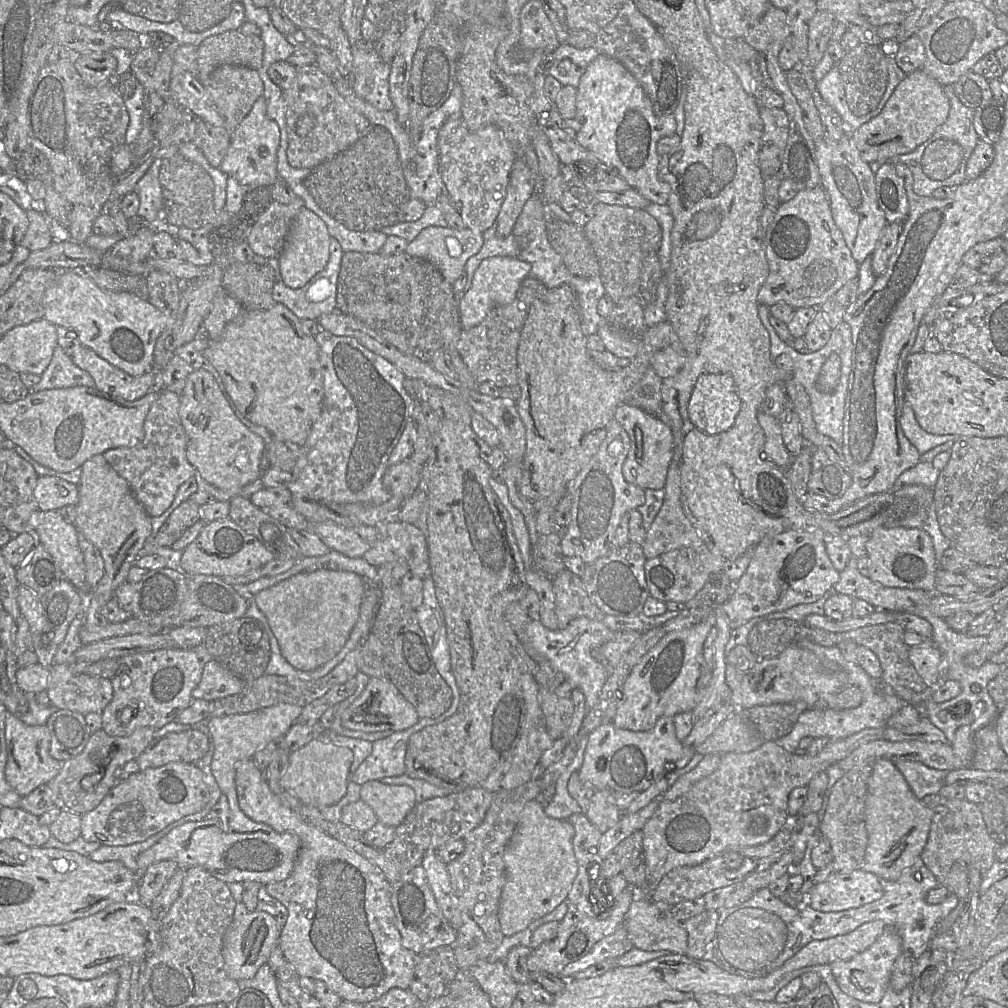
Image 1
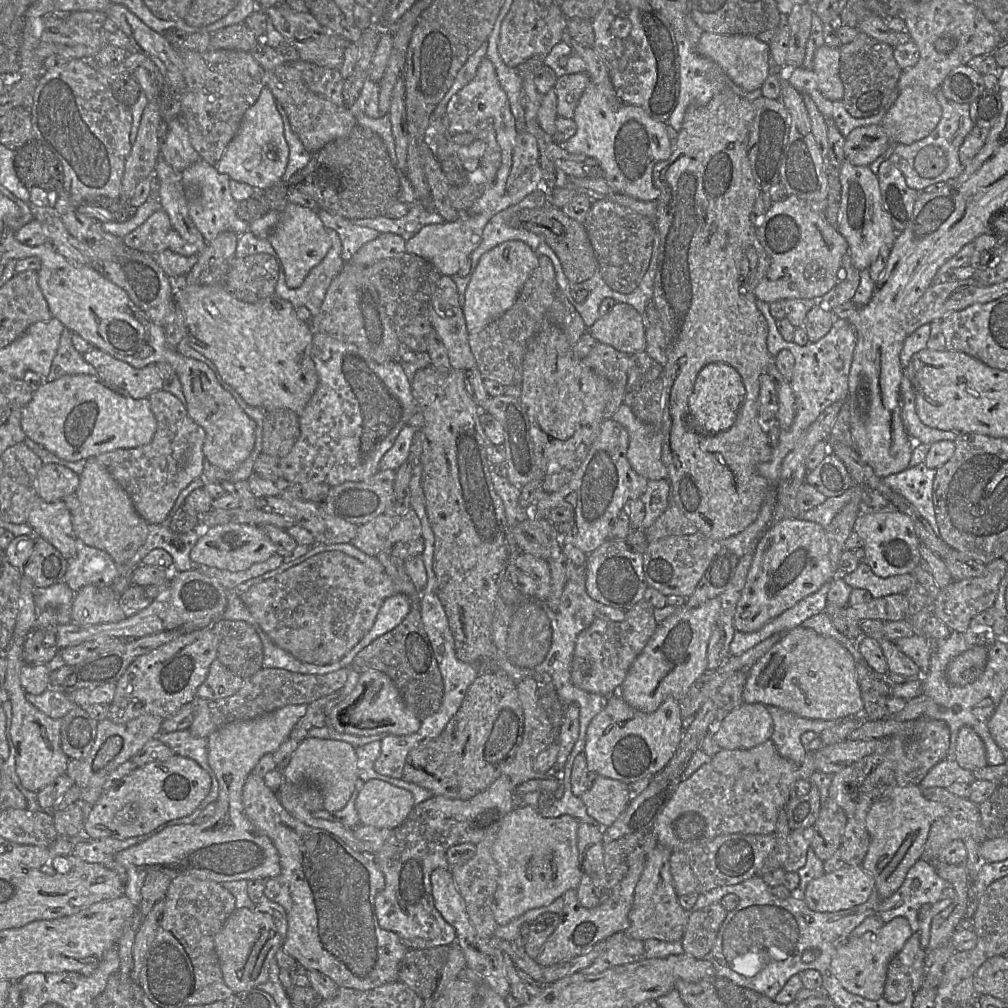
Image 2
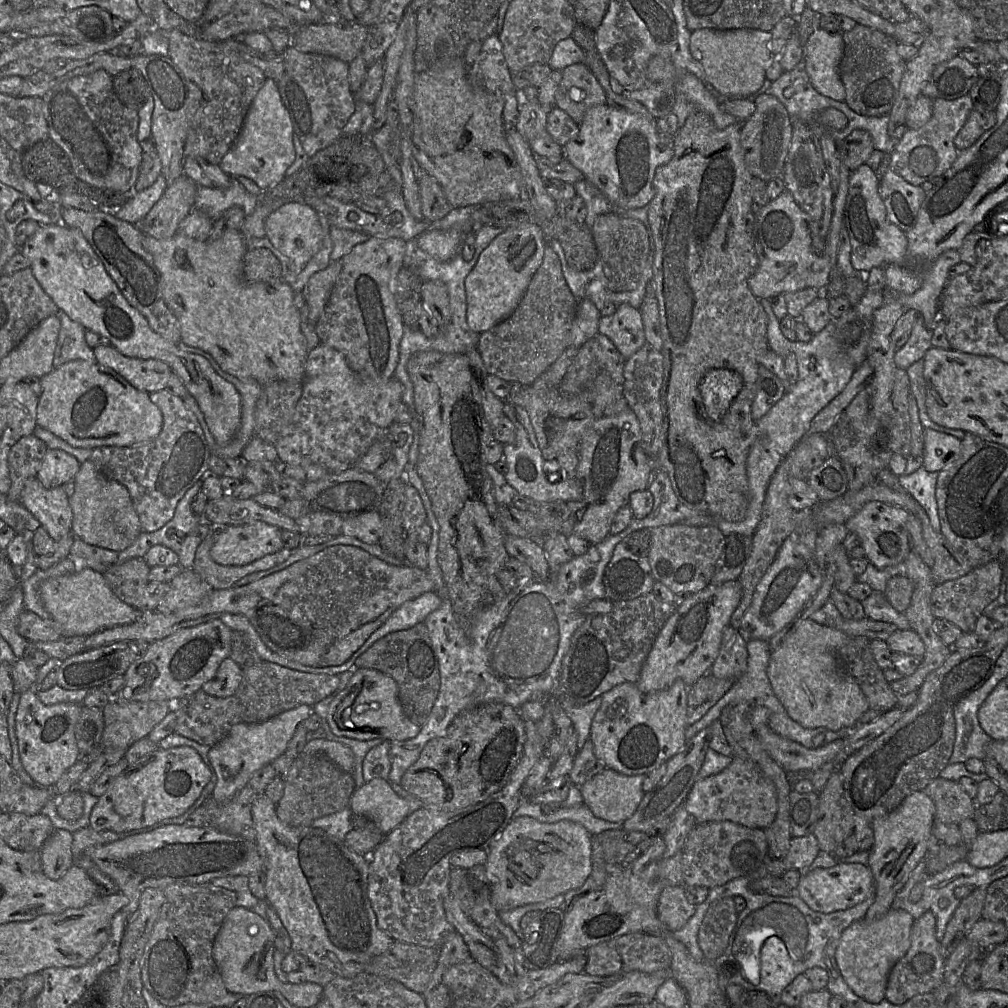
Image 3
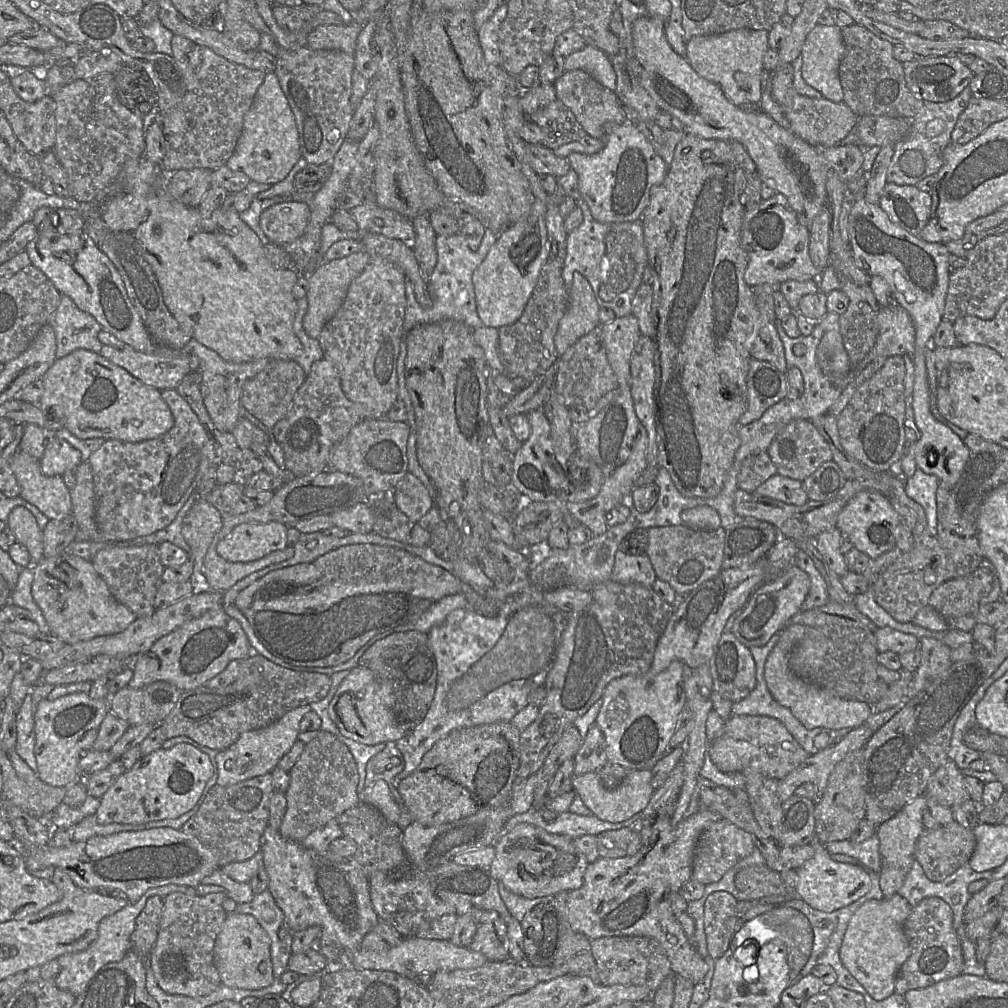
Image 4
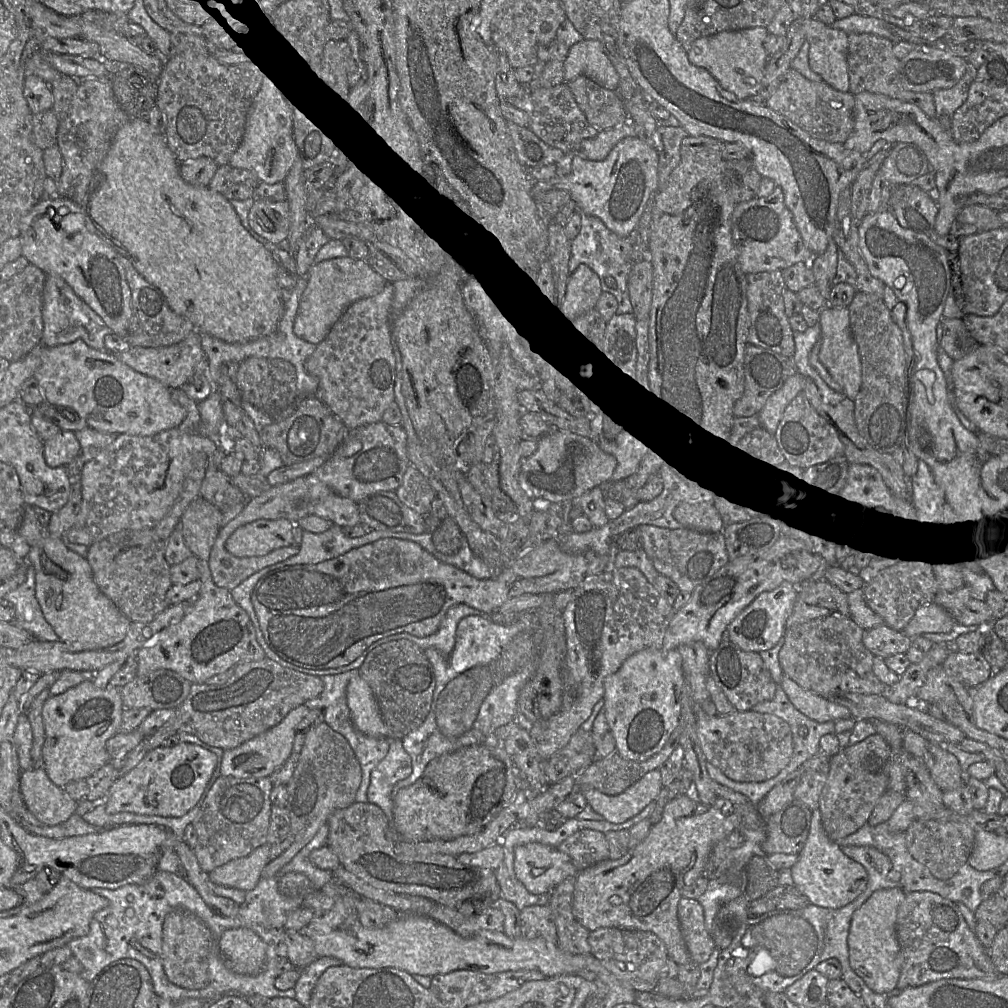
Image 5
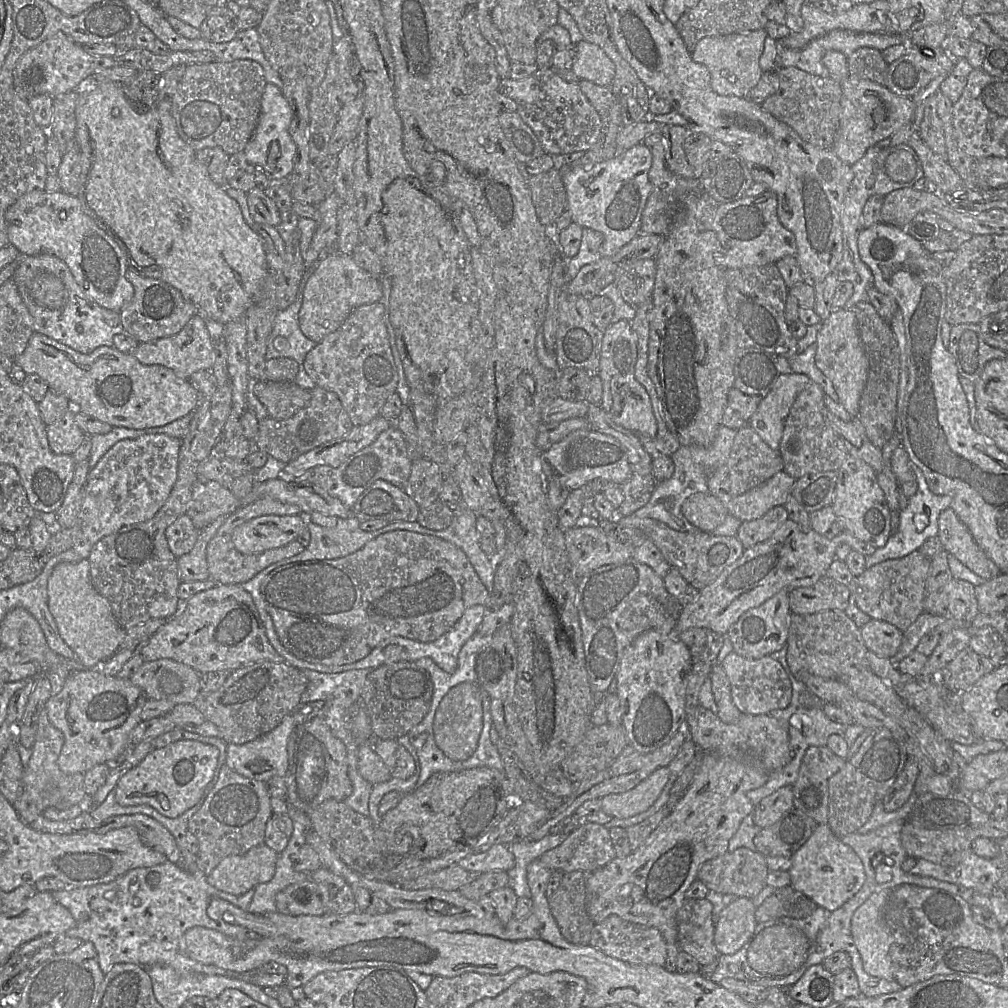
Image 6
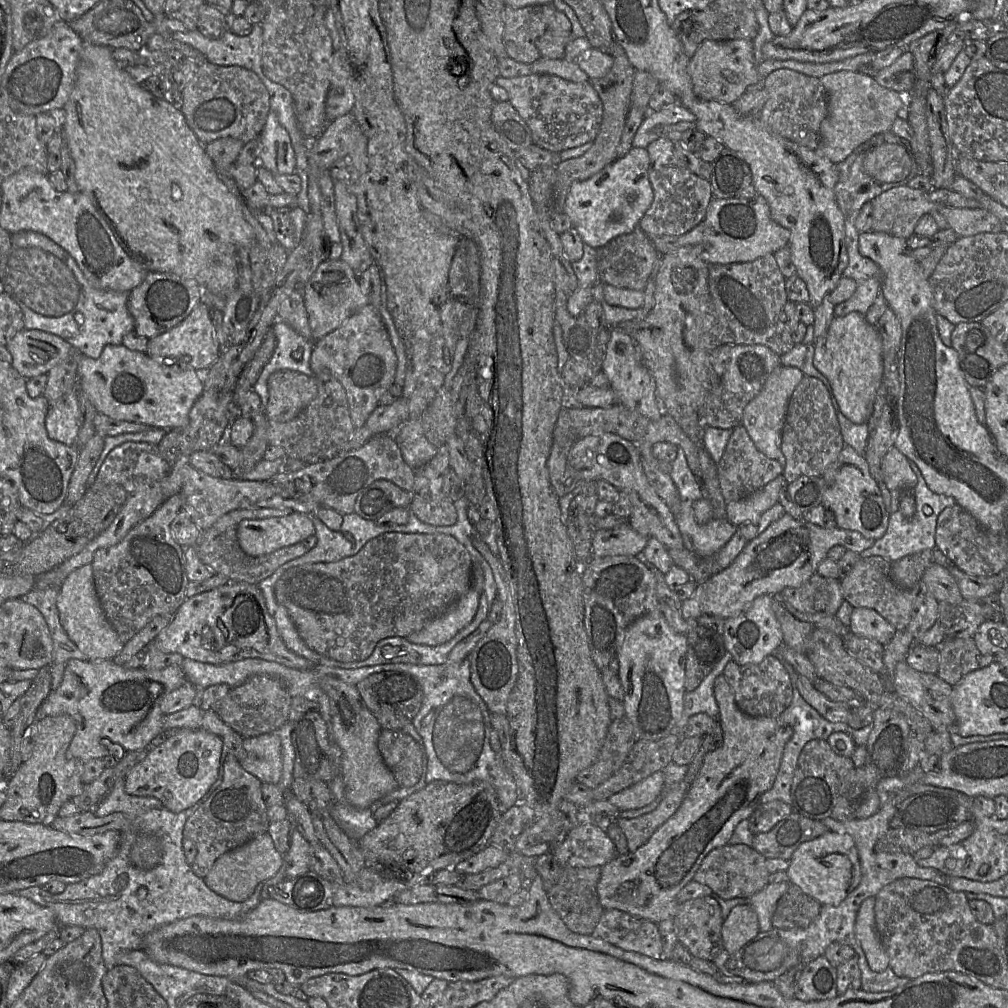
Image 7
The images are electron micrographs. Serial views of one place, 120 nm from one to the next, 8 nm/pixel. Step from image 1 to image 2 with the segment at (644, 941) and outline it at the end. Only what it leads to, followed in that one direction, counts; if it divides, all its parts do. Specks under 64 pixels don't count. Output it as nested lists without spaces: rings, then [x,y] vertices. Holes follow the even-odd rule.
[[[658,845],[645,863],[629,912],[630,925],[624,931],[632,938],[642,941],[658,939],[668,942],[681,941],[683,938],[690,912],[682,908],[678,902],[670,870],[671,854],[670,849]]]

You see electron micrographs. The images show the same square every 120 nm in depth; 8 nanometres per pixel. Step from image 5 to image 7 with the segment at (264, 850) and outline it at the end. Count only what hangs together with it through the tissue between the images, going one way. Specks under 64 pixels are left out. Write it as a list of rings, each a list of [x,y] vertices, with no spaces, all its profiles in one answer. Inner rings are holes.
[[[265,832],[243,846],[220,856],[203,879],[212,891],[228,900],[240,902],[246,900],[259,883],[273,878],[282,864],[283,855],[276,850],[269,833]]]

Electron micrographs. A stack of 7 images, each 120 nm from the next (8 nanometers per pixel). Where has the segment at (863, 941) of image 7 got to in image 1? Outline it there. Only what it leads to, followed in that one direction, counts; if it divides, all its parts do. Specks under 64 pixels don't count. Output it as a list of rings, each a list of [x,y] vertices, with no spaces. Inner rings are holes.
[[[885,926],[883,933],[865,951],[849,960],[830,964],[831,972],[842,992],[856,1000],[876,1004],[888,988],[893,964],[902,951],[901,937],[895,929]]]

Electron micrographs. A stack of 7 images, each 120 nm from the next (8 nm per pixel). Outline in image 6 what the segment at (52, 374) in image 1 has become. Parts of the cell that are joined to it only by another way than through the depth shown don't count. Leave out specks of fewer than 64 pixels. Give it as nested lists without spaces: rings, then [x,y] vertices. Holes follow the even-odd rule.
[[[41,253],[20,256],[12,279],[34,321],[34,330],[74,350],[89,354],[100,346],[113,347],[113,337],[124,332],[121,311],[104,308],[91,300],[60,258]]]

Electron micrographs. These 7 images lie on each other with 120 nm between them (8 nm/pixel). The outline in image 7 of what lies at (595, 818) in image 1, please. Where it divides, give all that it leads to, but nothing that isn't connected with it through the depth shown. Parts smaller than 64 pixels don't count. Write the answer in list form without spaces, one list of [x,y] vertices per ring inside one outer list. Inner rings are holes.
[[[657,771],[645,779],[615,793],[608,801],[620,811],[642,808],[654,801],[664,790],[664,773]]]

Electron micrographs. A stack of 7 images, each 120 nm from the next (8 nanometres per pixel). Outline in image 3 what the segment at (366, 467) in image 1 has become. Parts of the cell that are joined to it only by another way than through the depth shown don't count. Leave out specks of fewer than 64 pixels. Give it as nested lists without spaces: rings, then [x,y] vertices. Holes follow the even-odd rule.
[[[320,342],[308,353],[303,392],[297,402],[293,420],[274,444],[278,454],[277,462],[300,466],[320,464],[329,472],[340,472],[353,467],[370,446],[396,423],[396,412],[402,402],[402,394],[403,385],[395,377],[386,382],[364,382],[351,370],[342,353]]]

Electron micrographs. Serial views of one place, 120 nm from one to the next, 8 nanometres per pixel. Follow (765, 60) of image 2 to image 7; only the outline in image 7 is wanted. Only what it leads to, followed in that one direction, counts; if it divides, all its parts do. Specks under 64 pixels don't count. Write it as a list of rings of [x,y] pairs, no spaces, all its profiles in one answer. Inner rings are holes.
[[[750,39],[703,41],[689,60],[688,72],[694,94],[699,99],[727,104],[739,99],[749,85],[761,79],[756,68],[754,44]]]

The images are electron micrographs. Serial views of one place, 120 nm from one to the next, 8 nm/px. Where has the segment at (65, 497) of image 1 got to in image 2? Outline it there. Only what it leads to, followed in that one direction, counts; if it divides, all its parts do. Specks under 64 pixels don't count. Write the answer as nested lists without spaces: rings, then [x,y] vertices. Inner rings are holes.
[[[43,463],[36,477],[36,494],[45,502],[53,503],[75,493],[79,475],[71,469],[55,463]]]

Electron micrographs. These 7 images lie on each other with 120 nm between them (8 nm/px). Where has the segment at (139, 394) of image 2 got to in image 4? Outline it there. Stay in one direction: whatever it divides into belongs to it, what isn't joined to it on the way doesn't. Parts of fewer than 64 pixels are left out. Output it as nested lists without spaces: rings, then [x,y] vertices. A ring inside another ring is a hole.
[[[102,345],[99,354],[142,383],[159,390],[175,389],[191,371],[191,357],[185,351],[178,355],[146,354],[128,345]]]

